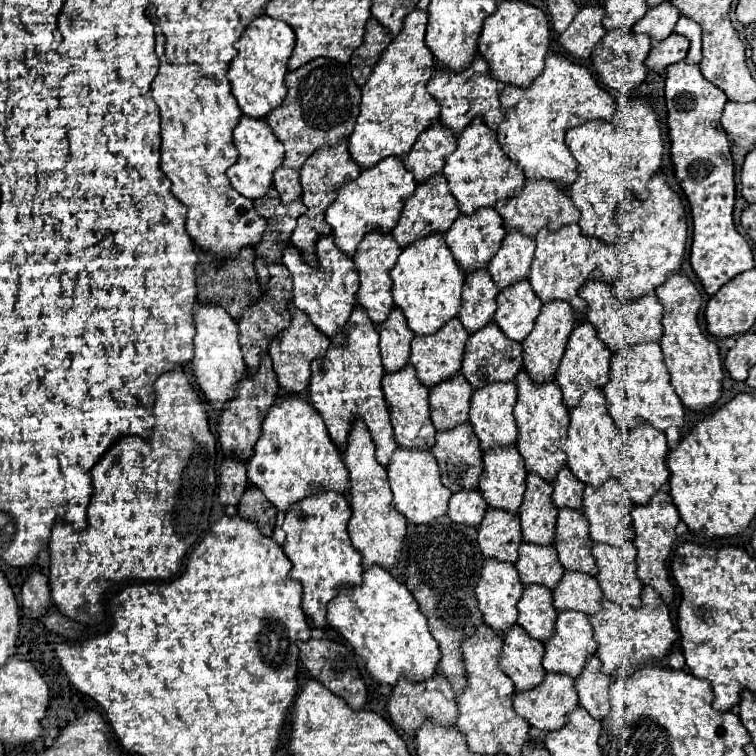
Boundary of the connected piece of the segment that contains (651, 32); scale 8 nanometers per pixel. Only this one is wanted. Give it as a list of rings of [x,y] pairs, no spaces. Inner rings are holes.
[[[662,3],[658,7],[650,9],[634,25],[632,31],[648,35],[652,41],[662,41],[662,39],[666,39],[674,31],[674,25],[676,25],[678,17],[680,17],[680,13],[676,11],[676,7],[672,3]]]

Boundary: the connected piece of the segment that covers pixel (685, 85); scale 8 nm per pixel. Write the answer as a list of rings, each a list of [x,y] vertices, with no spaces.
[[[674,63],[666,69],[666,109],[668,109],[668,137],[670,137],[670,157],[674,165],[674,175],[688,199],[690,213],[692,213],[692,249],[690,249],[690,263],[694,273],[698,275],[704,291],[708,295],[714,295],[724,283],[734,279],[736,275],[748,271],[754,267],[754,257],[748,241],[736,231],[732,221],[732,207],[734,207],[734,165],[730,155],[730,141],[726,139],[726,133],[722,131],[720,117],[722,109],[726,105],[726,95],[722,89],[706,81],[700,73],[700,67],[696,63]]]

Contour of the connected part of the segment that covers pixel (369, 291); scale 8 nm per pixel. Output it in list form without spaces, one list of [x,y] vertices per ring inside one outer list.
[[[372,231],[366,234],[362,243],[358,245],[358,251],[354,255],[354,265],[358,269],[360,275],[360,289],[356,293],[358,305],[366,311],[366,315],[370,317],[370,321],[380,327],[380,323],[384,323],[384,319],[388,319],[390,311],[394,309],[394,301],[392,301],[392,279],[388,275],[388,271],[394,267],[398,255],[400,255],[400,245],[392,239],[392,235],[386,235],[380,231]]]

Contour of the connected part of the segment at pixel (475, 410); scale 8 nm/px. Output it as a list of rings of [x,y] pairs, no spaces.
[[[514,381],[510,383],[490,383],[472,395],[472,405],[470,405],[470,423],[480,439],[480,449],[488,451],[492,447],[506,447],[506,445],[516,445],[518,439],[518,427],[512,415],[512,409],[516,405],[518,397],[518,387]]]

